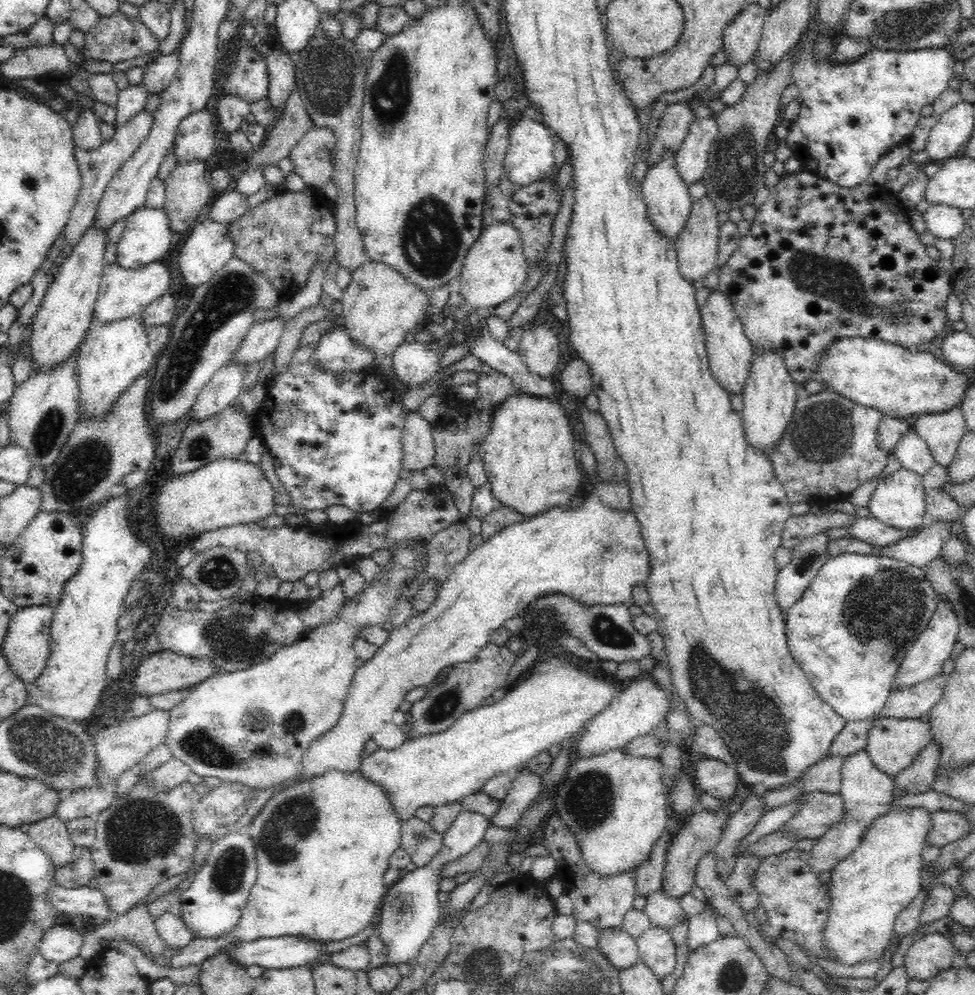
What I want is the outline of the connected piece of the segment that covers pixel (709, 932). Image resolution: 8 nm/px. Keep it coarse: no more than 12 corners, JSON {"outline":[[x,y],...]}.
{"outline":[[708,898],[690,916],[686,944],[694,948],[721,936],[716,907]]}

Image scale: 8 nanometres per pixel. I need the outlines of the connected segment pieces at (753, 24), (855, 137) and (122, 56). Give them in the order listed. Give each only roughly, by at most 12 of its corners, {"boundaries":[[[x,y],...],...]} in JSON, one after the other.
{"boundaries":[[[745,5],[726,25],[722,48],[741,66],[756,53],[767,11]],[[951,47],[806,48],[786,141],[803,168],[863,183],[949,89]],[[122,11],[86,33],[92,60],[116,64],[145,56],[160,39]]]}

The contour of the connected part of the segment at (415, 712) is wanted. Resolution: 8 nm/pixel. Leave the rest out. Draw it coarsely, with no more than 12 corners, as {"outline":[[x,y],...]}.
{"outline":[[489,642],[405,707],[412,738],[450,728],[506,680],[518,653]]}

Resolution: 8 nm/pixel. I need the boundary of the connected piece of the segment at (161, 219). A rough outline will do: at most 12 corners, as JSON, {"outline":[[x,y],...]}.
{"outline":[[142,205],[125,217],[116,263],[138,268],[172,244],[163,207]]}

